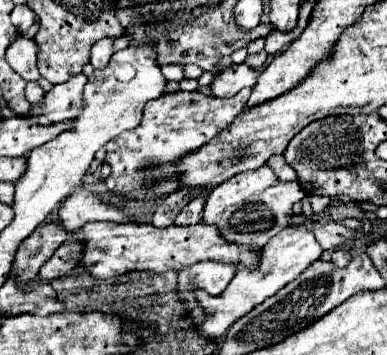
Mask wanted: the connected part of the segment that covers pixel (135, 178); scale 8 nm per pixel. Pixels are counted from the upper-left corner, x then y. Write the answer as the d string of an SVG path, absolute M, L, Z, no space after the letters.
M175 91L151 99L145 105L141 125L121 133L105 145L105 161L111 165L111 175L105 179L105 185L131 199L157 199L177 191L179 183L173 161L205 145L213 135L225 129L235 115L245 109L249 93L251 91L239 91L229 99L217 99L203 95L201 91Z

